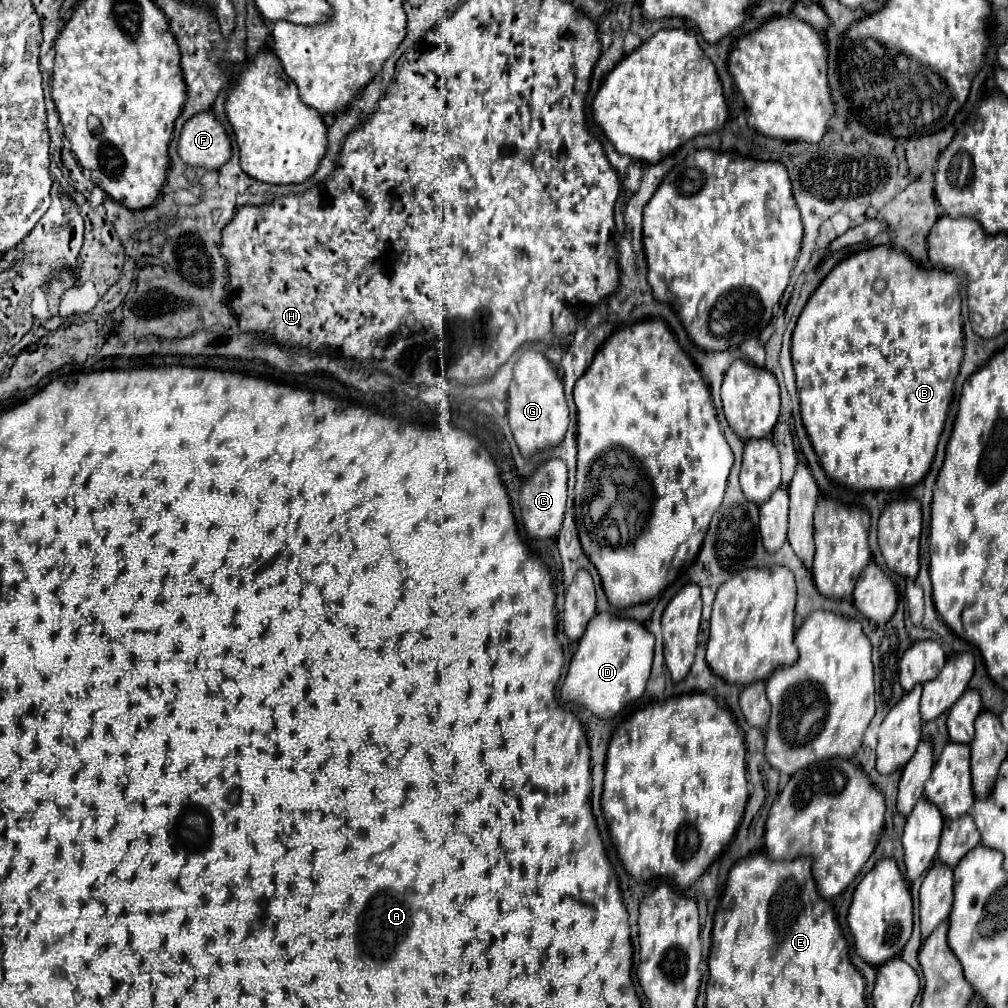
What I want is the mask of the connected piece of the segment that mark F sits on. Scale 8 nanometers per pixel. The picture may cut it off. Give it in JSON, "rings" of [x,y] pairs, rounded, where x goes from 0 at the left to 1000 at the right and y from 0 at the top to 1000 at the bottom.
{"rings":[[[203,110],[182,124],[176,152],[188,166],[217,168],[229,156],[229,142],[211,112]]]}

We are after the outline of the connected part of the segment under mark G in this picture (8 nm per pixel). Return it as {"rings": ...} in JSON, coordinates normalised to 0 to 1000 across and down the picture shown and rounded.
{"rings":[[[521,346],[515,354],[515,358],[509,364],[509,376],[505,384],[505,422],[511,434],[513,443],[517,445],[517,451],[523,455],[535,445],[553,441],[564,420],[564,404],[561,398],[561,386],[559,386],[559,376],[555,374],[553,366],[549,360],[535,348],[531,346]]]}

